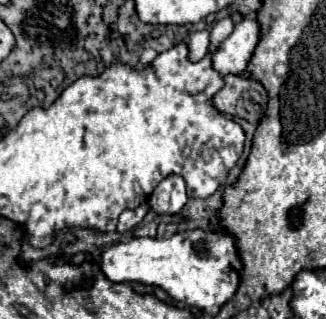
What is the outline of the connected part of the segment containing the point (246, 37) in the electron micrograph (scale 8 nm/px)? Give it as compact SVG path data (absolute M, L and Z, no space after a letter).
M242 19L240 23L234 25L232 35L212 53L212 67L220 75L244 73L256 43L258 43L258 23L254 19Z

